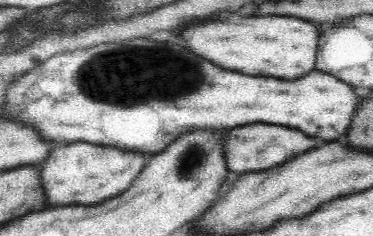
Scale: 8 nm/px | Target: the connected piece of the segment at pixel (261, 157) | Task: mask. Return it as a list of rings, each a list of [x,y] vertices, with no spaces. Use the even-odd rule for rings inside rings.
[[[257,124],[229,129],[229,136],[225,138],[225,151],[227,151],[225,161],[231,172],[242,175],[243,173],[264,171],[287,162],[291,156],[295,158],[297,154],[303,154],[317,146],[317,142],[301,130],[291,130],[285,126],[263,126],[263,124],[257,126]]]

